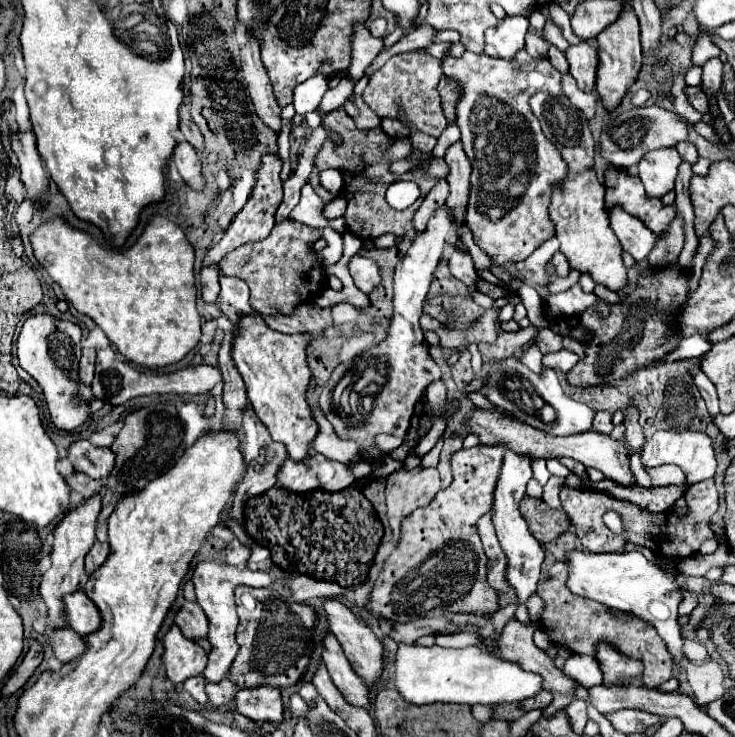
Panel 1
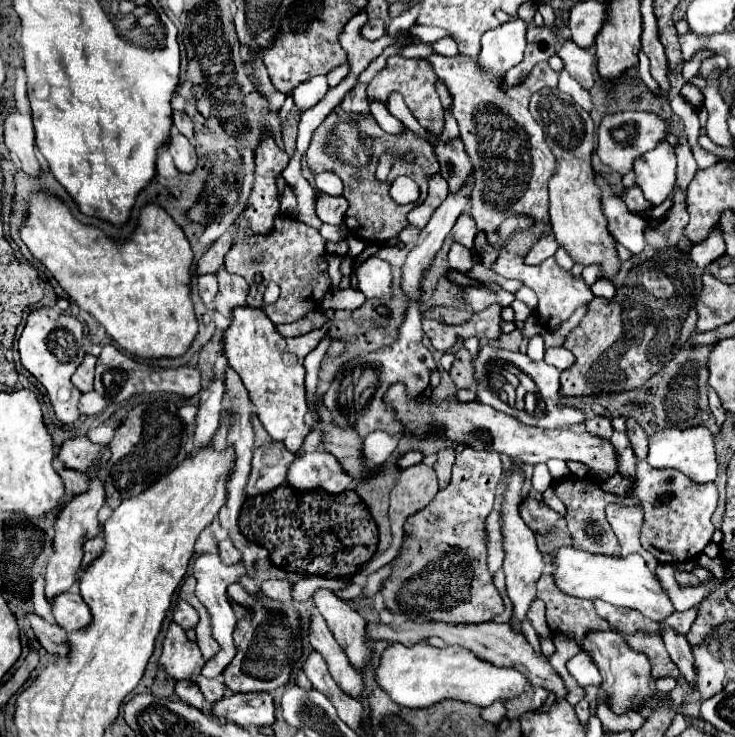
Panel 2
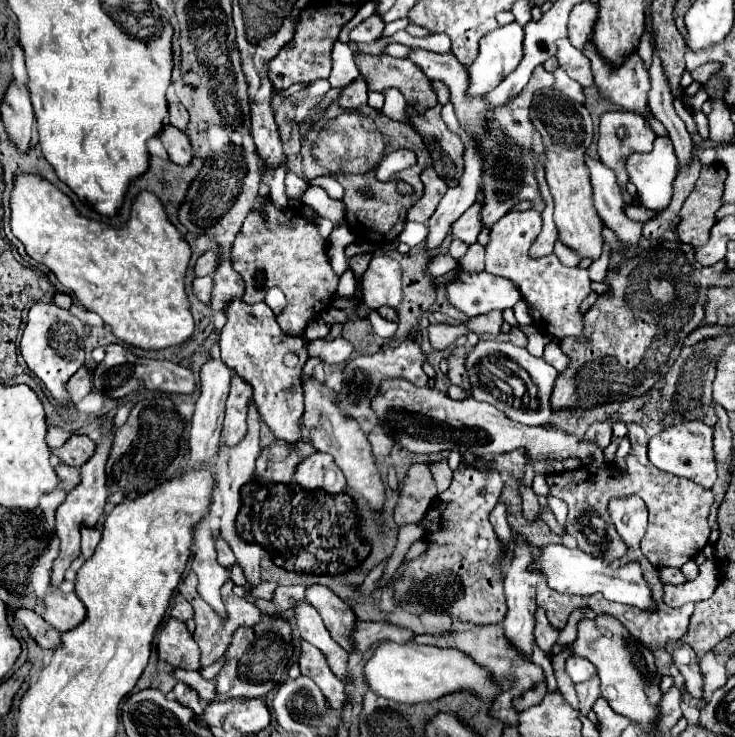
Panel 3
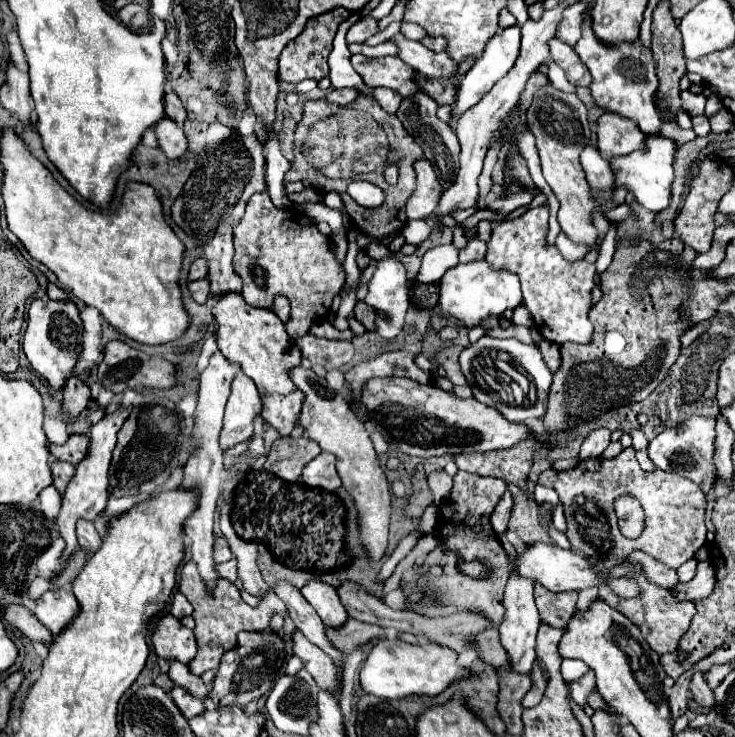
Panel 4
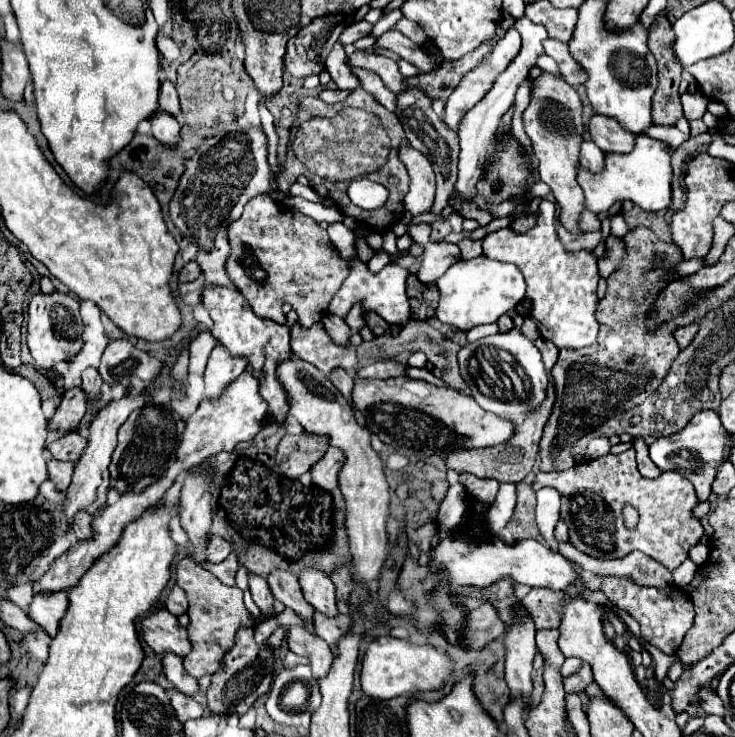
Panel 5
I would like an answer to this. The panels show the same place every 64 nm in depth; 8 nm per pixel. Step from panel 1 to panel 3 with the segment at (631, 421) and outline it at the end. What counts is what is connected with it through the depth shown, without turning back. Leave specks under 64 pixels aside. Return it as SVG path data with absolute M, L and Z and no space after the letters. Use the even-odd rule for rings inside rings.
M628 424L628 438L632 444L632 454L638 458L640 464L650 464L648 456L646 456L646 444L648 444L648 436L644 432L642 426L638 424Z

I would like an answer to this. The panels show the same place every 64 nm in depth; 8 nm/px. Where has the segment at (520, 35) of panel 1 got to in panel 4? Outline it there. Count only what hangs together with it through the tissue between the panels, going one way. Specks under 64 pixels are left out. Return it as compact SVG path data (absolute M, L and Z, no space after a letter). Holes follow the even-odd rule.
M510 26L510 28L502 30L502 32L498 32L492 40L488 40L482 56L478 56L476 64L460 80L460 86L458 86L458 92L456 92L456 100L454 100L454 108L452 108L450 126L456 124L458 116L462 116L462 112L466 112L474 104L478 104L478 100L482 100L482 96L490 92L490 88L496 84L496 80L500 80L514 66L514 62L518 58L518 52L520 52L520 28L518 26Z

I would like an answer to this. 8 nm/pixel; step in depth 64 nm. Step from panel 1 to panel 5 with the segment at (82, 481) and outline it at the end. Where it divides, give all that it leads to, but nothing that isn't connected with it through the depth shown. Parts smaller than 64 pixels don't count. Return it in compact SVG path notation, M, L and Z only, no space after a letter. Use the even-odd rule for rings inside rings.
M48 460L48 476L54 482L54 486L62 492L70 486L72 482L72 472L74 472L74 464L72 462L58 462L58 460Z

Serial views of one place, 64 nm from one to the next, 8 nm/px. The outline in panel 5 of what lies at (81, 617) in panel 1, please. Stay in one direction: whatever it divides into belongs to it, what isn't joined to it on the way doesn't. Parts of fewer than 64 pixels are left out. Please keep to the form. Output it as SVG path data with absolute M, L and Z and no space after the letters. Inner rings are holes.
M40 592L32 600L28 616L54 638L54 632L58 632L58 624L66 608L68 592Z

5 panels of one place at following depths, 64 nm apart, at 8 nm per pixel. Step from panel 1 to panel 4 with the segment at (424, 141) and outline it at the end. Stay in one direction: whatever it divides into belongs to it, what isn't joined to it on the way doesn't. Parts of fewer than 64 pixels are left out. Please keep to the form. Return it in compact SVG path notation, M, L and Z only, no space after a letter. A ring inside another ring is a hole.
M382 86L372 88L372 94L374 94L376 102L378 102L386 112L390 112L390 114L394 114L394 112L398 110L400 100L402 100L400 94L396 94L396 92L390 90L390 88L382 88Z

